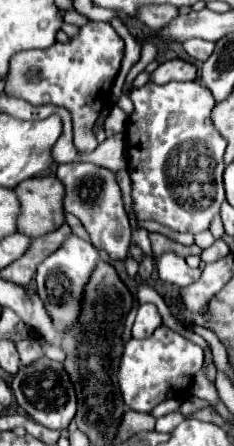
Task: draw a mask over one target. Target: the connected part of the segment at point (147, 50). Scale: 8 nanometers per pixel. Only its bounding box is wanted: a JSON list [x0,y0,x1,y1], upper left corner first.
[124,40,158,94]

